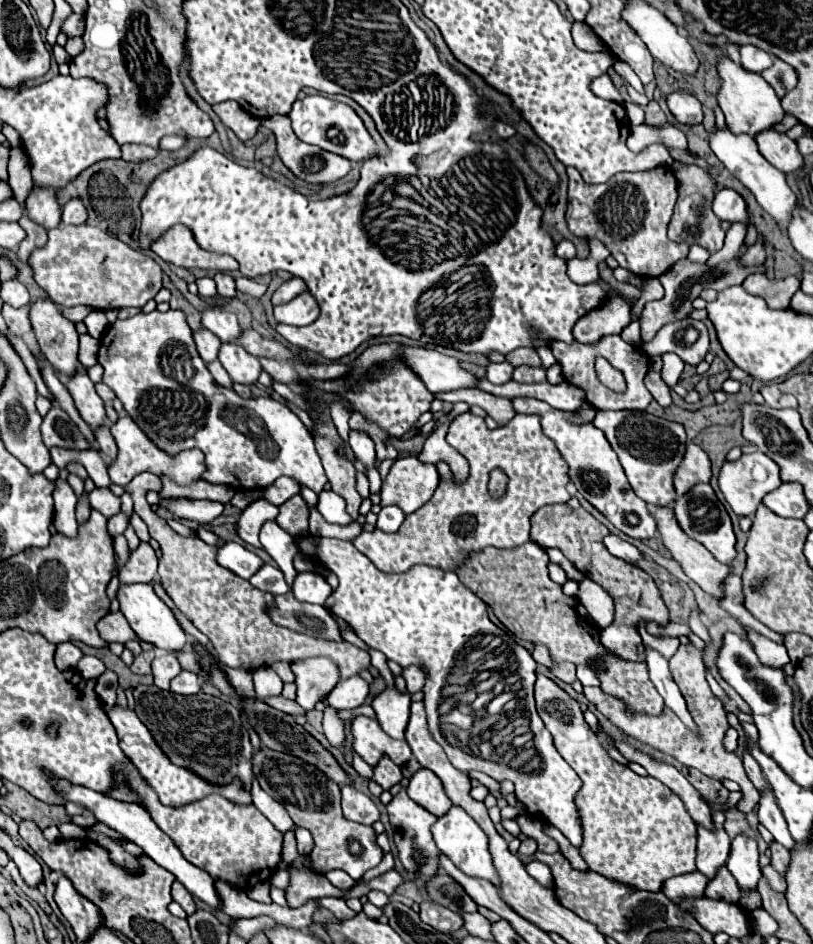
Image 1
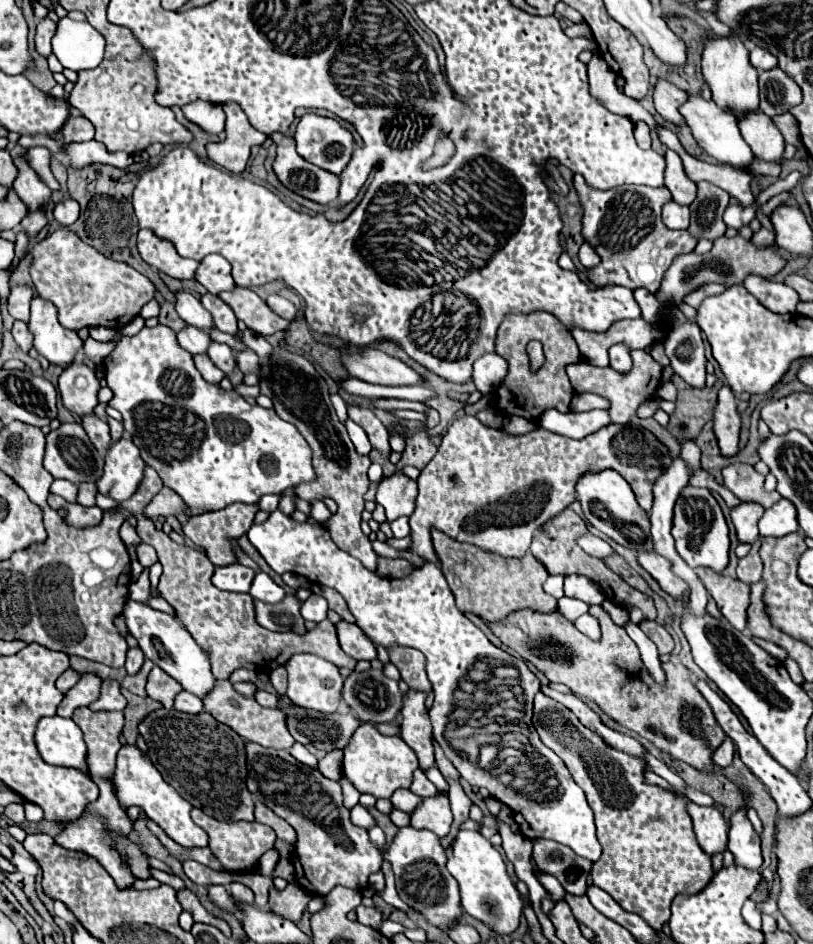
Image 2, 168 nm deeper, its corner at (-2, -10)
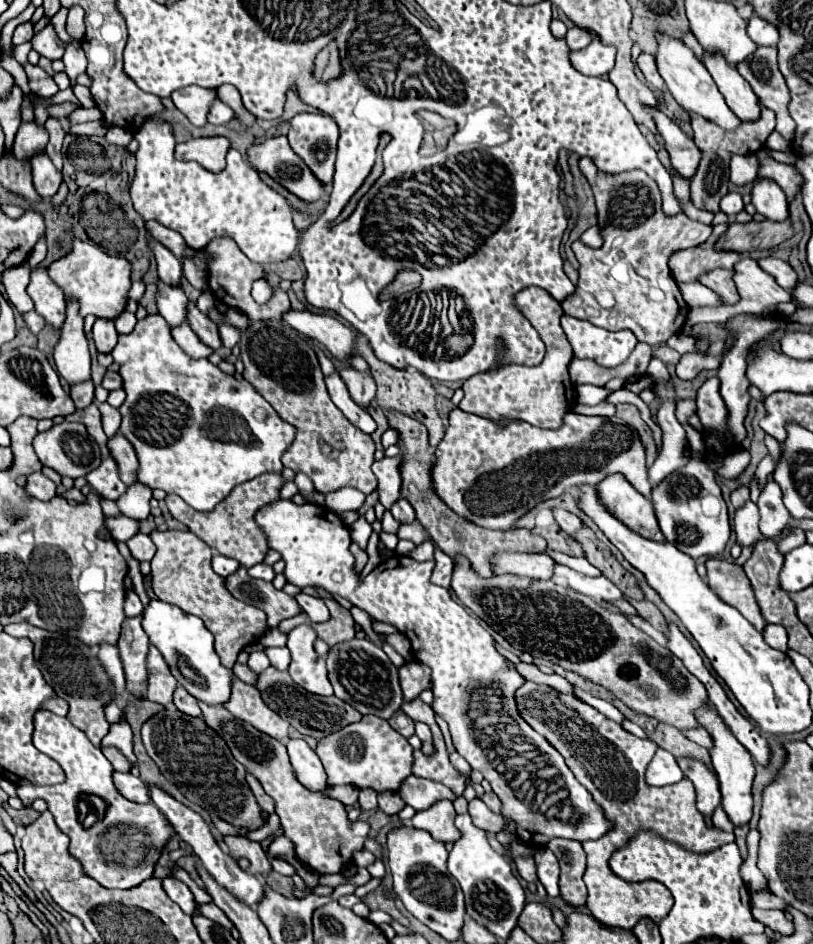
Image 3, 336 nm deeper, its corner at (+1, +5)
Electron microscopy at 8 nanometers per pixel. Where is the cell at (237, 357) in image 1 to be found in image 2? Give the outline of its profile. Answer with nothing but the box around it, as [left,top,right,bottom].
[207,342,235,374]

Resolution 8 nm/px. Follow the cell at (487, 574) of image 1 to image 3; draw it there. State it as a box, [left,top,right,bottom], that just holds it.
[386,411,546,577]

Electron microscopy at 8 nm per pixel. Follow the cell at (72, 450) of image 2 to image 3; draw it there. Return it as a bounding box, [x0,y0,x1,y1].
[34,421,102,479]

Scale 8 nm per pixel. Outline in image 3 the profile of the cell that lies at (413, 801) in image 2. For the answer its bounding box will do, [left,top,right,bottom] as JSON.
[398,775,454,811]

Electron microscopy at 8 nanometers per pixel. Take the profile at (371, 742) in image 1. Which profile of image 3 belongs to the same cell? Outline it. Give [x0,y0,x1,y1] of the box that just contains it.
[316,715,412,791]

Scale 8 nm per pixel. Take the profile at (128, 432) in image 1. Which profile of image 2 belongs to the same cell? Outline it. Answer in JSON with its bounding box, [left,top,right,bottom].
[97,438,145,504]

